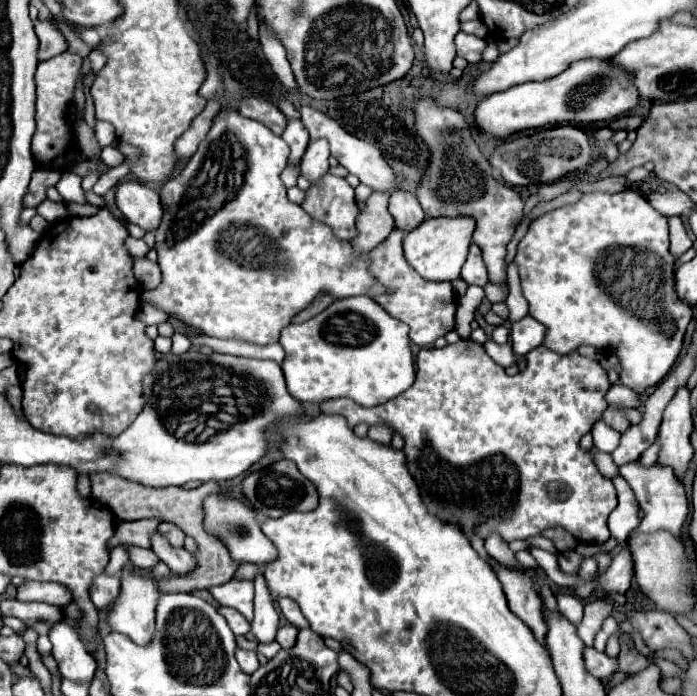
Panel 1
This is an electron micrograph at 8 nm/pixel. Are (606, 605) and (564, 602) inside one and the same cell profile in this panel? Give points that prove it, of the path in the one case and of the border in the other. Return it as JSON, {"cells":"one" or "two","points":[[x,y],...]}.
{"cells":"two","points":[[575,625],[579,624],[580,620],[582,620],[583,618],[586,602]]}

